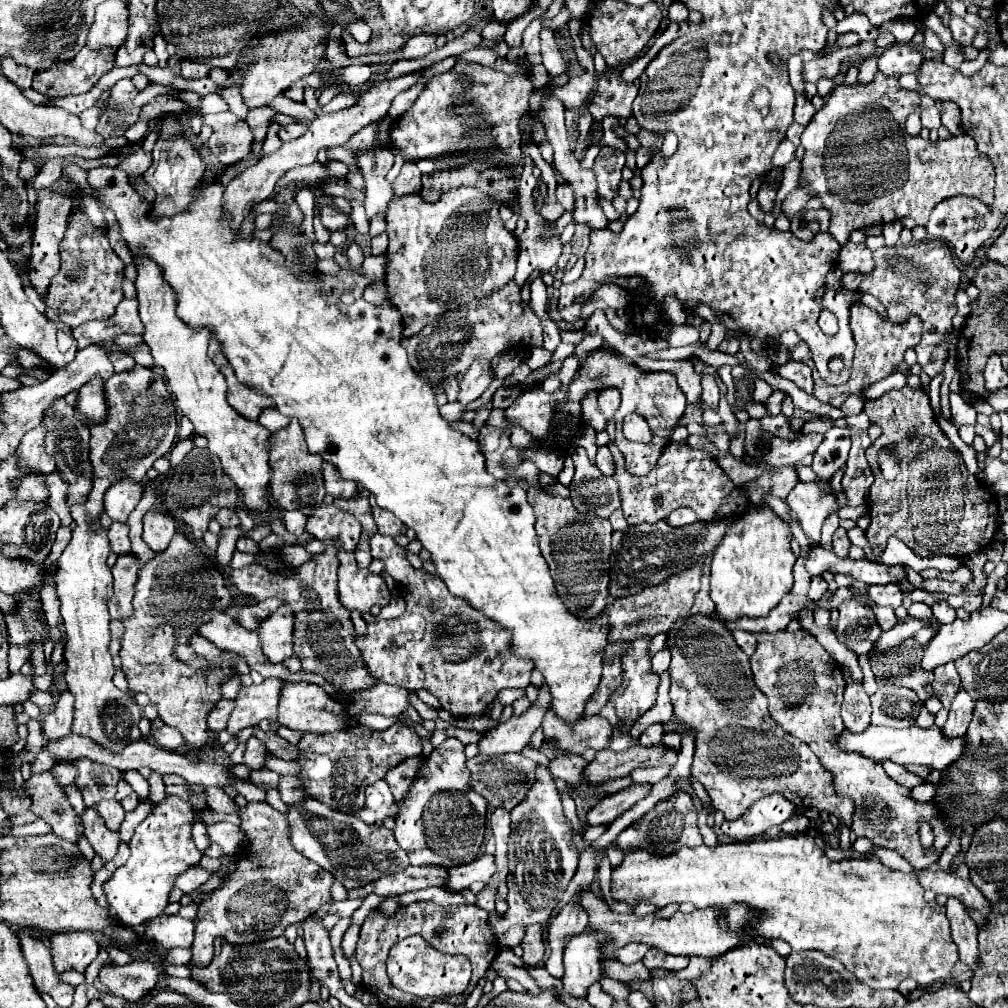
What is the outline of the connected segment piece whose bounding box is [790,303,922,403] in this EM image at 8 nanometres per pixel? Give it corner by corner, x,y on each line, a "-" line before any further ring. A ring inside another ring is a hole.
854,303
852,305
852,311
850,311
850,327
852,327
852,333
856,337
856,357
854,357
854,367
852,367
852,375
850,375
850,381
842,387
830,387
828,389
828,383
820,379
816,367
814,367
814,361
810,357
810,349
806,343
800,343
796,345
794,349
790,349
790,359
796,359
796,361
804,361
810,369
812,369
812,375
814,375
814,397
822,403
830,403
832,397
840,395
840,393
846,393
846,395
864,395
864,391
880,381
880,379
886,379
888,375
892,375
896,371
896,367
900,363
904,363
904,353
906,349
910,347
916,347
916,343
920,343
920,319
916,319
914,315
910,315
904,323
892,323
888,319
884,319
878,311
874,311
872,307
866,307
864,303

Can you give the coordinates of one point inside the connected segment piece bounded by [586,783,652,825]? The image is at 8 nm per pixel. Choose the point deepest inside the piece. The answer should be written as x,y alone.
607,810

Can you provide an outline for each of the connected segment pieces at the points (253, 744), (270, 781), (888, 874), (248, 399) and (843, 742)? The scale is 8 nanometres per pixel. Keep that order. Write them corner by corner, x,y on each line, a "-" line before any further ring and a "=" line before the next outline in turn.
250,737
246,741
244,765
250,769
262,769
264,767
264,745
256,737
=
266,767
258,773
252,773
250,775
250,781
260,787
260,789
270,789
270,787
278,787
278,781
280,781
280,775
274,773
274,771
268,771
=
810,835
720,843
716,847
700,845
696,849
680,847
670,855
652,855
644,849
630,851
624,855
624,861
612,869
610,893
614,901
630,907
640,903
652,903
656,907
666,907
670,903
692,903
696,909
714,907
720,911
720,931
728,931
724,911
736,903
744,903
754,909
756,917
740,927
738,933
742,937
760,943
784,939
794,951
818,949
828,957
838,959
862,985
868,985
874,991
898,989
904,979
914,979
920,987
932,985
948,977
958,961
944,907
924,901
924,889
916,875
894,871
878,859
830,861
=
222,365
220,371
226,377
226,385
228,385
228,403
240,411
240,415
248,417
248,419
258,419
260,411
268,405
272,405
270,399
264,399
264,395
256,395
256,391
248,391
244,389
244,383
236,383
236,375
232,371
232,367
=
870,725
862,733
852,733
852,731
844,729
836,737
836,745
842,751
860,753
860,755
872,759
874,763
882,763
888,759
888,761
894,761
900,765
916,763
916,765
926,765
930,769
938,769
938,771
948,767
952,761
956,761
964,751
964,739
946,739
936,725
932,725
928,729
922,729
918,725
910,725
908,729
890,729
890,727

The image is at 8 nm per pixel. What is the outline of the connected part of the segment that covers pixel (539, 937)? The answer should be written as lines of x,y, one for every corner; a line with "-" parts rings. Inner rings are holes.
528,925
526,927
524,939
522,939
522,949
524,949
522,961
526,967
536,967
542,961
544,951
546,951
542,925

